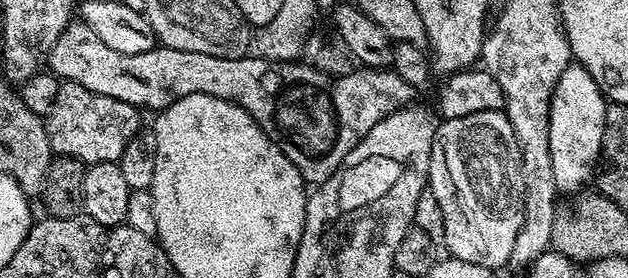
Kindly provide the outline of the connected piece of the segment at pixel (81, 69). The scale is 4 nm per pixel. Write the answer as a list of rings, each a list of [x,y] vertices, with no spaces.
[[[80,19],[71,20],[70,26],[62,32],[60,39],[56,39],[56,43],[52,43],[49,53],[46,54],[45,64],[48,66],[49,72],[62,81],[80,83],[80,87],[88,87],[88,91],[96,91],[96,95],[108,95],[112,99],[120,99],[139,111],[145,111],[146,108],[161,111],[172,103],[176,103],[176,99],[184,99],[184,95],[216,95],[216,99],[224,99],[231,101],[234,105],[240,105],[244,111],[248,111],[248,115],[252,115],[252,119],[256,119],[256,123],[269,137],[276,138],[278,145],[284,151],[284,155],[288,155],[288,159],[292,159],[292,163],[300,171],[300,175],[314,187],[321,185],[323,181],[327,181],[342,166],[344,159],[352,151],[352,147],[356,147],[356,143],[360,143],[360,139],[364,139],[364,135],[368,135],[368,131],[372,131],[372,127],[376,127],[376,123],[380,123],[388,115],[397,112],[398,109],[406,108],[415,100],[414,93],[416,93],[415,86],[404,83],[404,79],[400,79],[400,75],[390,69],[362,67],[343,77],[330,77],[328,74],[315,69],[310,63],[302,65],[303,63],[298,61],[269,61],[268,58],[257,55],[247,55],[240,59],[220,59],[216,55],[200,55],[200,51],[176,51],[165,47],[155,47],[140,55],[123,55],[121,51],[106,46],[98,38],[96,31],[92,31],[92,27],[88,27]]]

